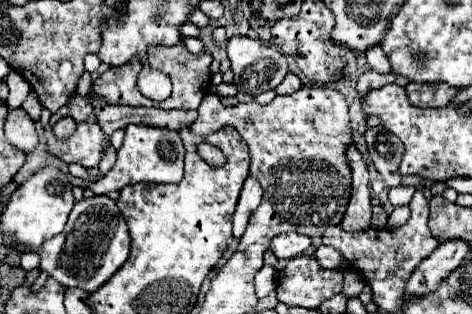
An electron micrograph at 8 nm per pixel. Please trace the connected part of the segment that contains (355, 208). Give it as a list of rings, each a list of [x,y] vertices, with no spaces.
[[[352,145],[348,149],[348,159],[352,161],[352,197],[346,209],[346,215],[340,223],[340,227],[344,231],[366,231],[370,229],[370,219],[372,219],[372,205],[370,205],[370,179],[368,179],[368,169],[366,163],[360,155],[360,151],[356,149],[356,145]]]

